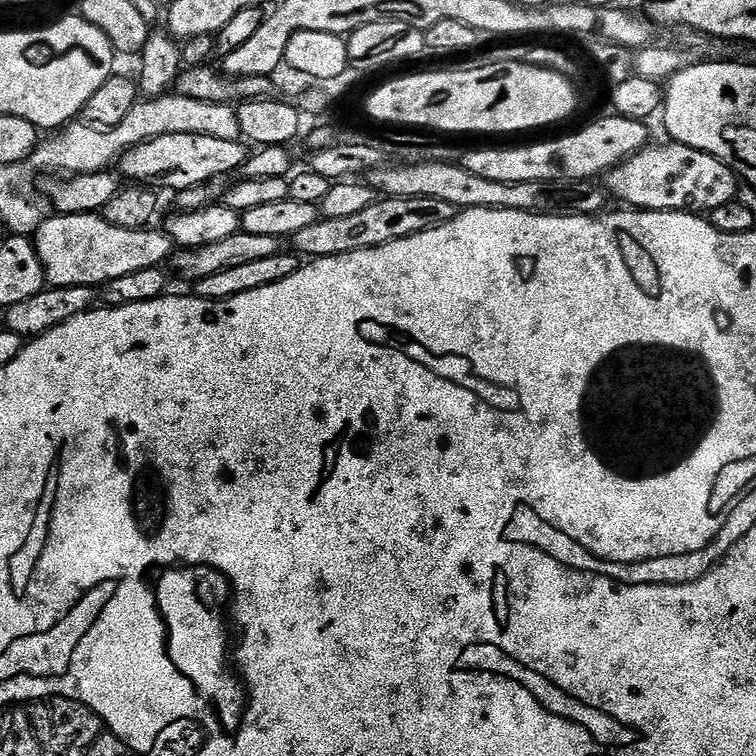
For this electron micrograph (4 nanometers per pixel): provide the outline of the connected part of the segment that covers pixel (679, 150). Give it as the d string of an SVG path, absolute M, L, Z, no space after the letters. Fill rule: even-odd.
M649 143L603 177L607 195L621 200L621 205L645 212L695 212L710 214L718 206L737 199L738 177L729 164L723 164L714 154L694 150L685 144Z

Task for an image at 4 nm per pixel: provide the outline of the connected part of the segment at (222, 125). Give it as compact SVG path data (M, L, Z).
M165 94L144 98L126 114L123 122L113 128L92 128L83 122L73 122L57 131L53 140L37 143L30 161L40 172L48 174L75 174L102 172L111 169L118 157L135 144L158 138L162 134L210 134L210 138L241 139L238 114L231 103L198 102L194 98Z

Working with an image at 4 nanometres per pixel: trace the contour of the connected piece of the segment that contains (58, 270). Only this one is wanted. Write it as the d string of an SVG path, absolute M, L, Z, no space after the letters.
M83 212L82 214L52 214L40 223L34 234L36 253L44 267L44 279L53 288L92 288L102 286L114 278L122 278L122 274L130 274L134 270L161 267L173 255L174 245L167 232L155 227L123 228L106 222L103 215Z

